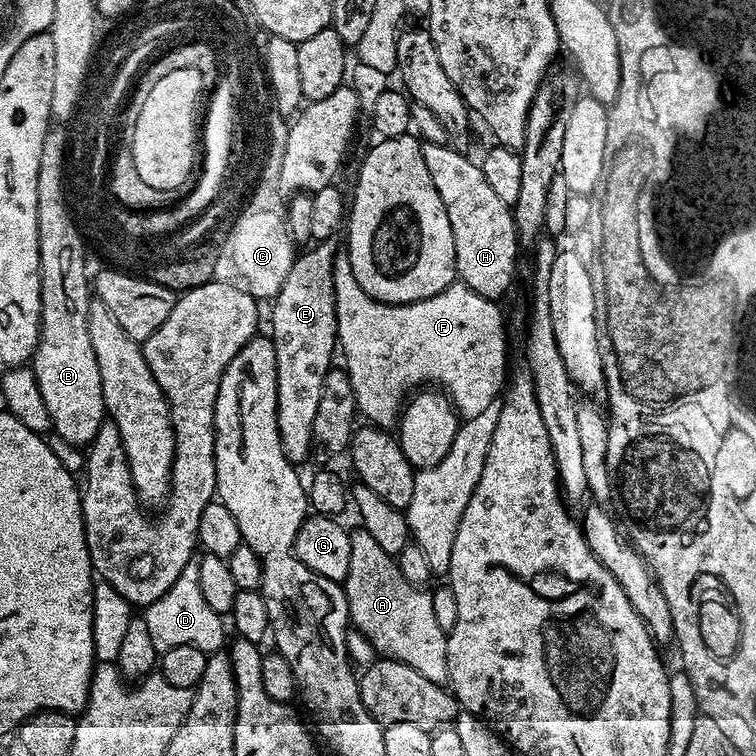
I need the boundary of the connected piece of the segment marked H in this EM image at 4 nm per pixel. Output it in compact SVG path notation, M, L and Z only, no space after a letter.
M424 144L423 150L426 170L430 170L434 190L438 190L442 206L446 206L446 218L450 218L459 283L470 286L482 298L499 301L516 280L516 255L522 251L512 208L494 194L479 163L467 160L456 146Z

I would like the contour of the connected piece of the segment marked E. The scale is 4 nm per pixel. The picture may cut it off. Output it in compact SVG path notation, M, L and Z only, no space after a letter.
M320 242L309 247L304 257L293 259L290 274L276 291L272 304L272 332L270 339L276 355L276 413L278 414L278 434L284 447L286 458L300 466L309 459L310 429L314 426L314 414L318 414L318 398L322 398L322 378L326 378L328 369L333 367L332 351L338 348L336 339L336 306L334 300L334 270L332 263L338 255L335 243Z

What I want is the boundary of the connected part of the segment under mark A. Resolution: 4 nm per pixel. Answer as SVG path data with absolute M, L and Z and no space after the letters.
M363 530L351 533L350 570L344 579L350 624L374 646L381 657L414 666L418 674L435 684L448 684L445 625L440 625L436 608L423 587L406 582L399 563L370 534Z

